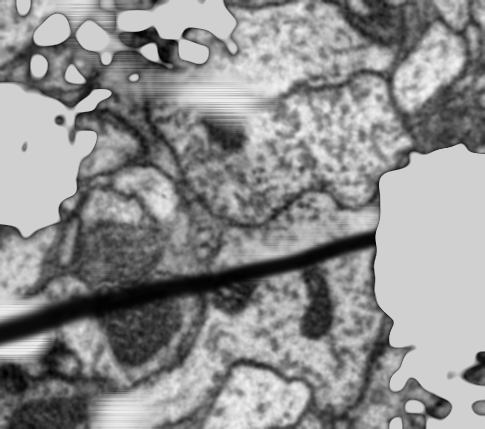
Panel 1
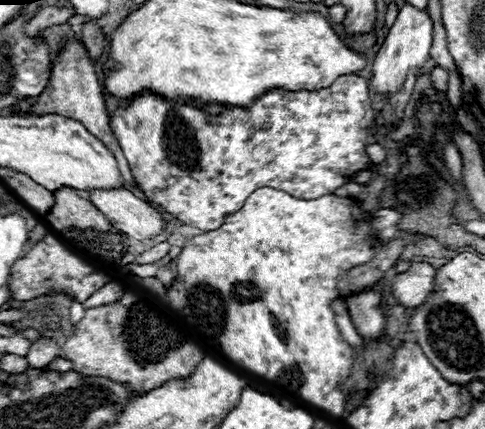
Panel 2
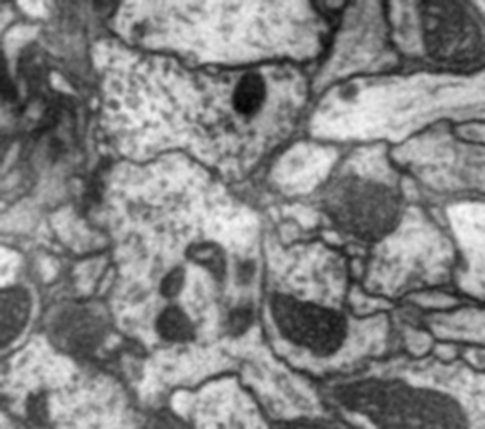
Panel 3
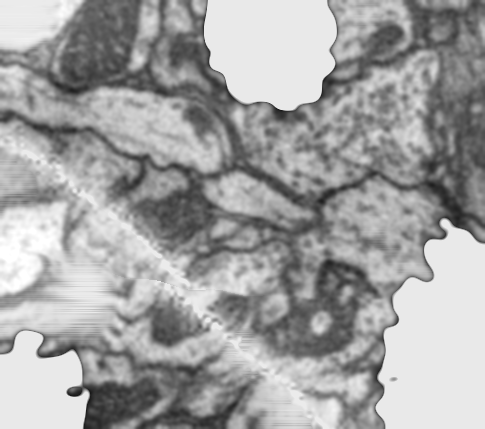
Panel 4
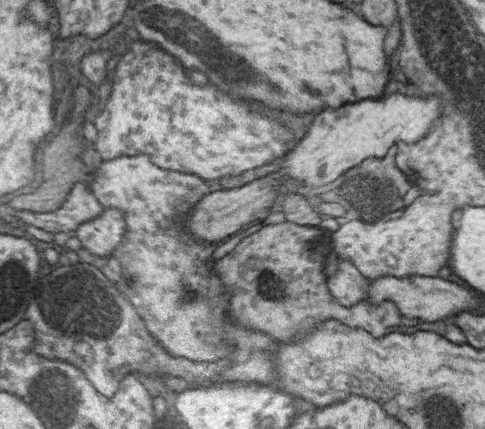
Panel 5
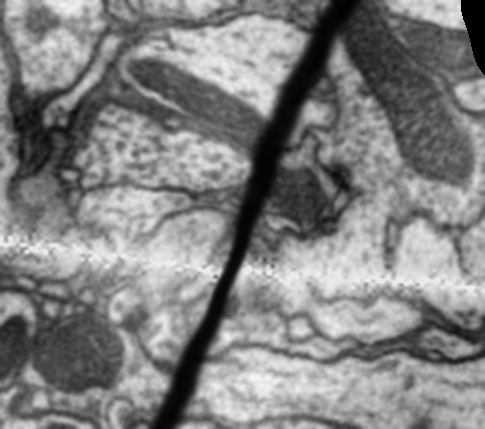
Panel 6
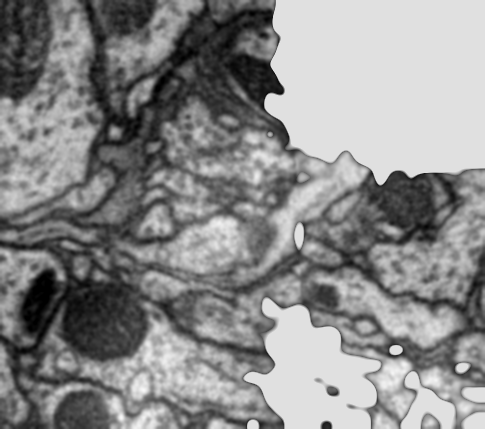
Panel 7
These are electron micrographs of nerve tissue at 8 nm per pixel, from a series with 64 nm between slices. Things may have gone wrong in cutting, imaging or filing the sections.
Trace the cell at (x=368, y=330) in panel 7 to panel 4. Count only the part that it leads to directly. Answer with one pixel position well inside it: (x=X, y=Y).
(x=142, y=294)

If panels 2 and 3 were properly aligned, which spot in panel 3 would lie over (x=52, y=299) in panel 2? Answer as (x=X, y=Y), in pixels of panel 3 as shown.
(x=418, y=291)

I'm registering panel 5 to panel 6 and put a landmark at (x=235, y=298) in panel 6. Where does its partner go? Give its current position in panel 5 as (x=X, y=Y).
(x=268, y=280)

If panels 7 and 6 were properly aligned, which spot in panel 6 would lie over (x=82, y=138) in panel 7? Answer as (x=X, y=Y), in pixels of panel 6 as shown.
(x=0, y=169)

